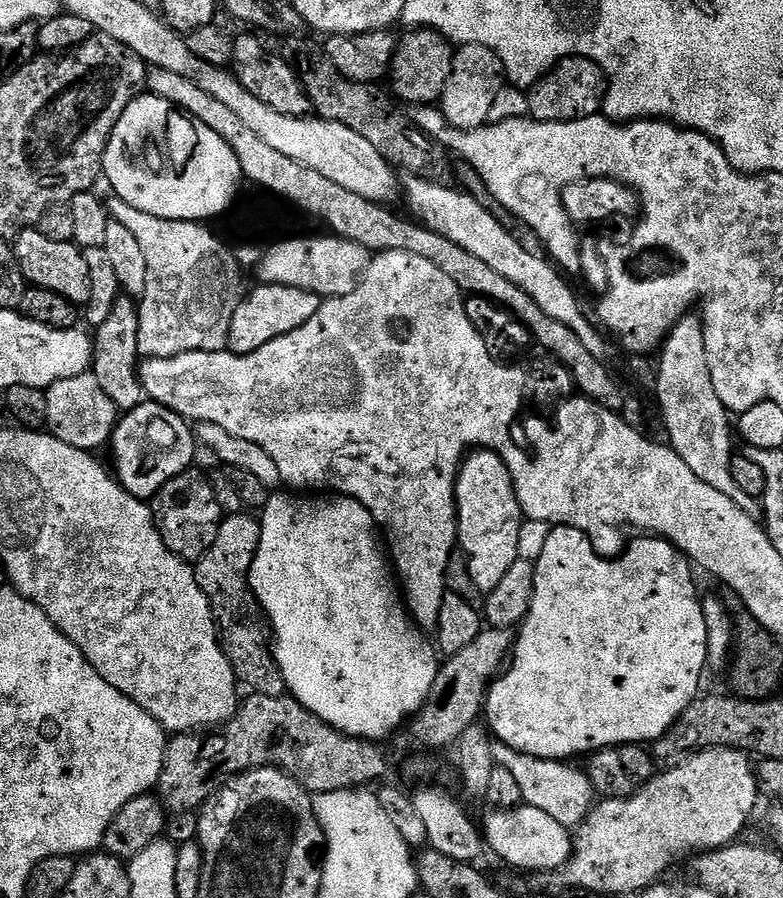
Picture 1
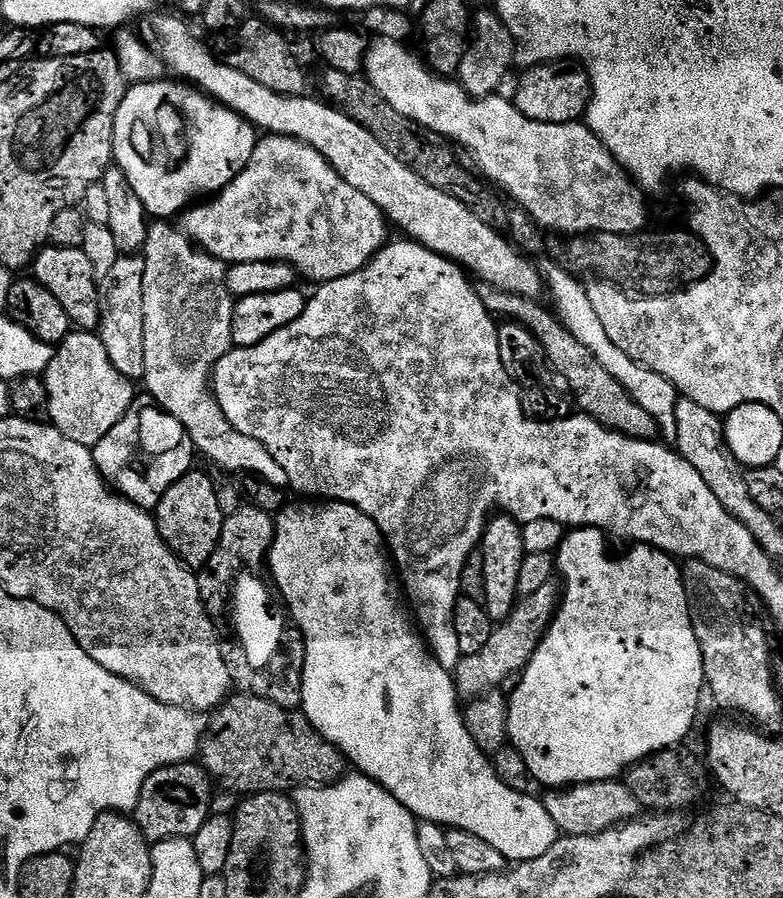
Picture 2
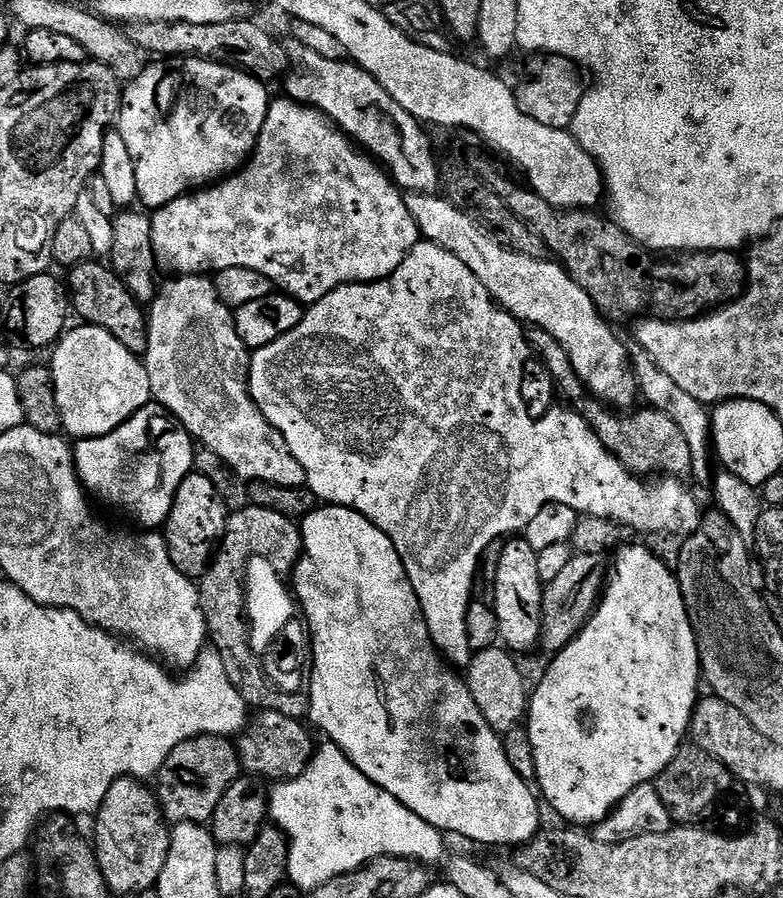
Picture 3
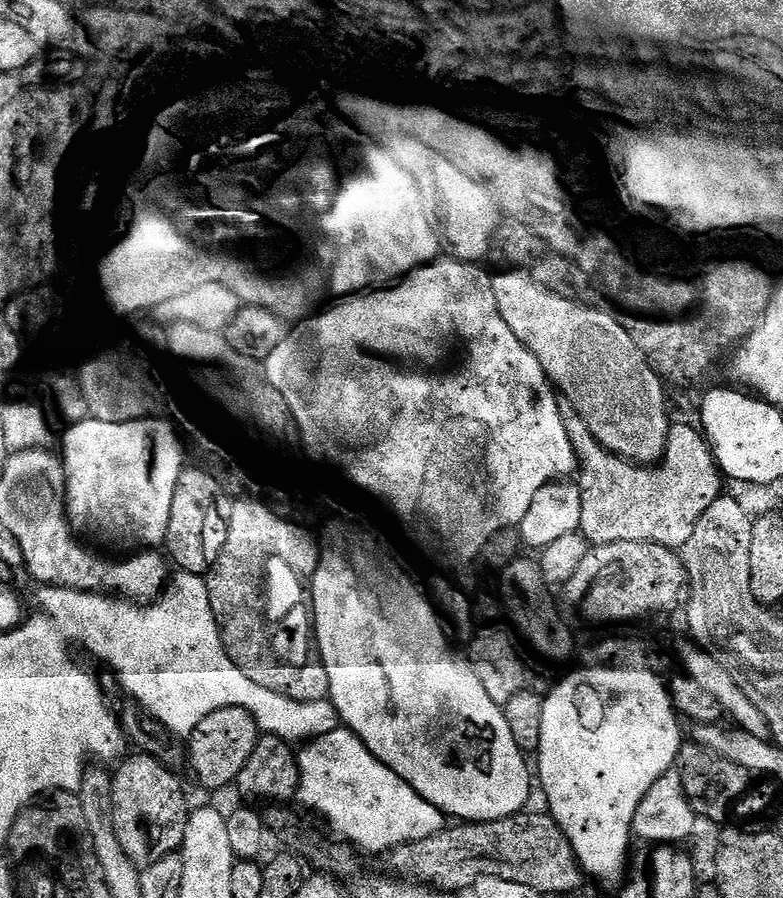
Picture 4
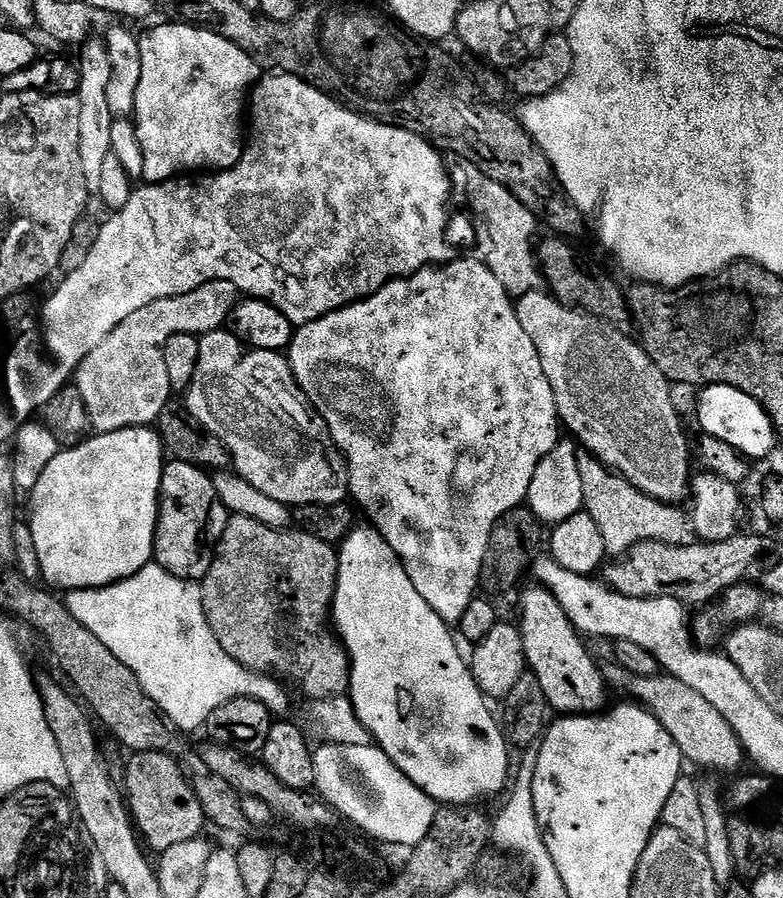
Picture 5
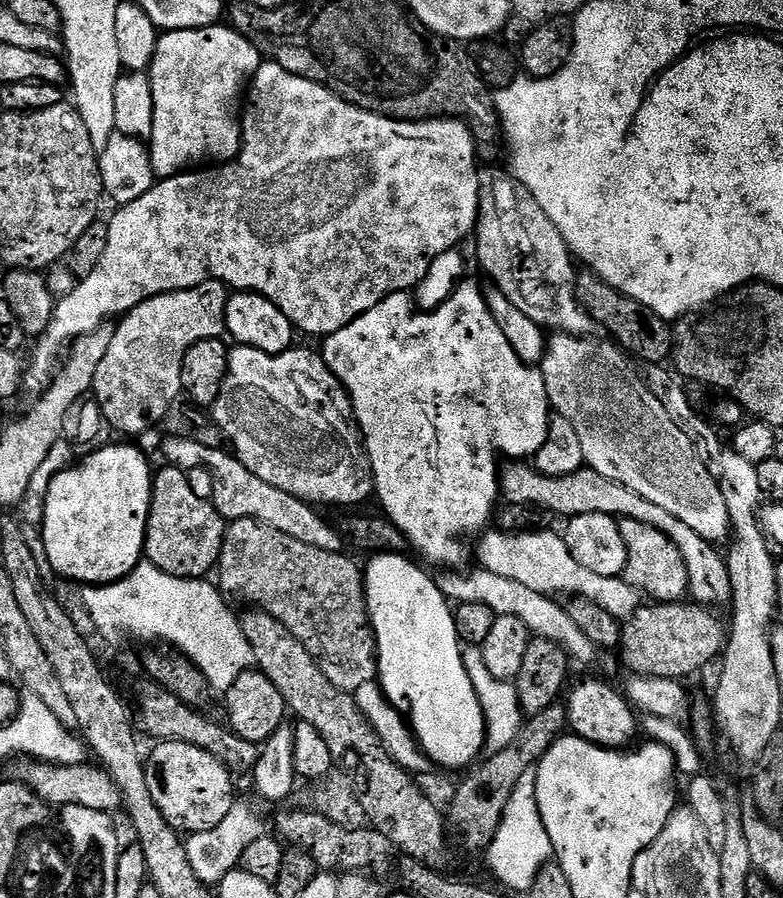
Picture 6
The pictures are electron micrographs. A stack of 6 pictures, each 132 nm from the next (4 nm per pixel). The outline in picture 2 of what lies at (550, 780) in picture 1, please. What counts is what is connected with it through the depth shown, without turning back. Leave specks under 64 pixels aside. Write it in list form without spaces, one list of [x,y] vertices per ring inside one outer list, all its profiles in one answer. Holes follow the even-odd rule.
[[[619,779],[548,790],[543,793],[542,799],[546,814],[554,818],[554,826],[566,836],[593,836],[617,828],[619,824],[627,824],[628,821],[637,819],[642,812],[635,795]]]

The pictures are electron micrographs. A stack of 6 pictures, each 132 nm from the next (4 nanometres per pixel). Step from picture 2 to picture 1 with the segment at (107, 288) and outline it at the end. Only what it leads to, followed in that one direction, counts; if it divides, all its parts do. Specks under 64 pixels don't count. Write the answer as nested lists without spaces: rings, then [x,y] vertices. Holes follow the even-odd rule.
[[[128,295],[117,297],[110,315],[105,322],[97,325],[93,339],[93,376],[106,392],[106,396],[121,413],[129,412],[143,403],[143,388],[139,382],[137,366],[140,360],[138,330],[140,329],[137,303]]]

